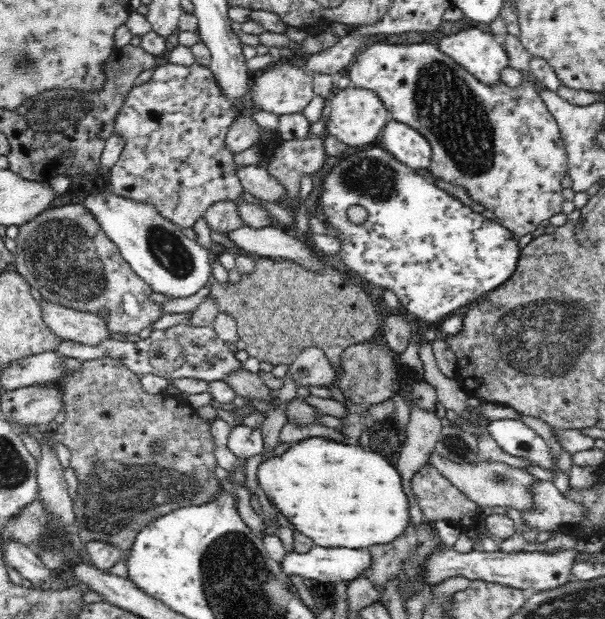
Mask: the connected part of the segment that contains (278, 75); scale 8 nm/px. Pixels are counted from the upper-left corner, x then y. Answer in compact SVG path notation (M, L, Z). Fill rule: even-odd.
M292 61L274 67L273 65L253 80L250 90L253 101L260 107L275 113L297 114L302 113L305 107L313 100L313 77L301 67L293 65Z

